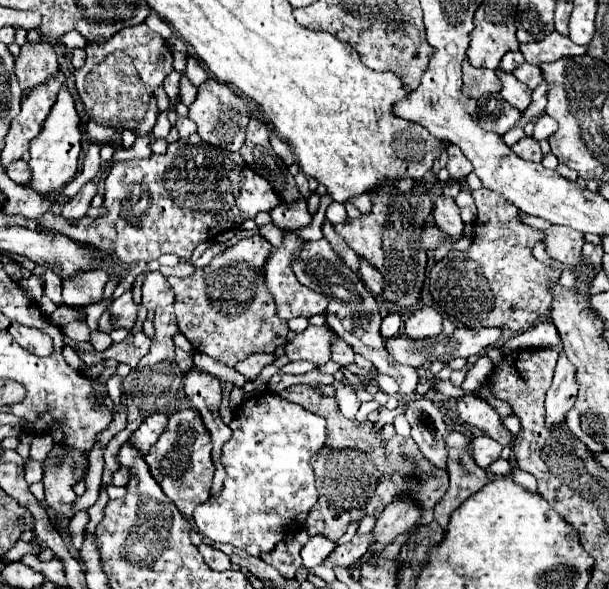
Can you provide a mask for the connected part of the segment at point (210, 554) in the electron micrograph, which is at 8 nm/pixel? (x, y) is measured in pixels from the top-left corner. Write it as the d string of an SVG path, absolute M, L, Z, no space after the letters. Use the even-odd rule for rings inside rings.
M202 543L202 545L198 547L198 551L202 553L204 561L208 563L208 567L210 567L212 571L228 571L230 565L232 565L232 561L230 561L228 555L224 555L222 551L218 551L218 549L214 549L214 547L206 545L206 543Z

